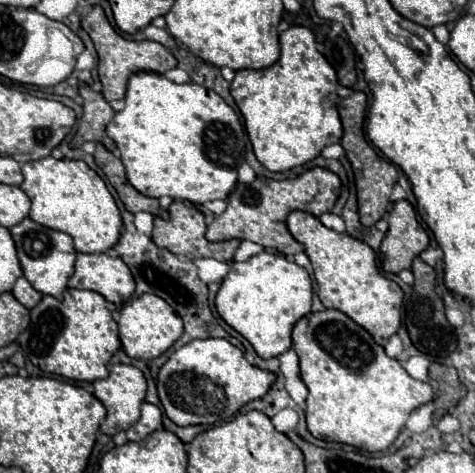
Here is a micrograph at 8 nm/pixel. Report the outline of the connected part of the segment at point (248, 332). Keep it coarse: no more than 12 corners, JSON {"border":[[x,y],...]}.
{"border":[[262,251],[232,263],[218,315],[262,359],[290,349],[310,275]]}

